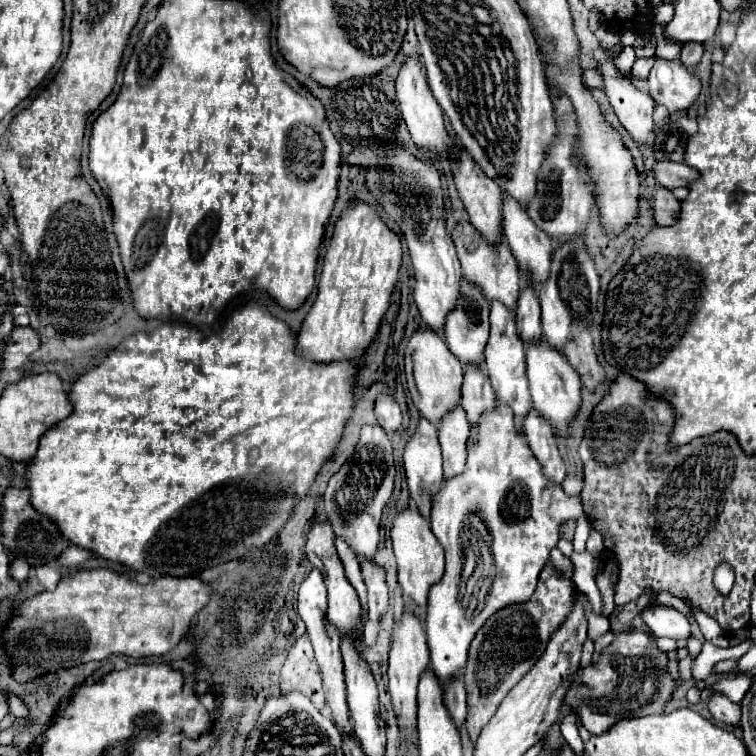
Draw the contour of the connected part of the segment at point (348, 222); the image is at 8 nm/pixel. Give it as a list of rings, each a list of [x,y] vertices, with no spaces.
[[[354,202],[334,226],[324,256],[318,296],[298,332],[298,350],[314,362],[360,360],[372,344],[380,320],[388,310],[390,294],[402,262],[402,242],[380,218],[372,204]]]

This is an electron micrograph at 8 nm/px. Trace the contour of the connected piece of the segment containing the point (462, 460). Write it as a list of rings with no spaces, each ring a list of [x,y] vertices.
[[[458,406],[446,418],[442,418],[438,426],[438,434],[442,444],[442,456],[444,456],[444,476],[454,478],[462,474],[468,456],[470,424],[466,420],[462,406]]]

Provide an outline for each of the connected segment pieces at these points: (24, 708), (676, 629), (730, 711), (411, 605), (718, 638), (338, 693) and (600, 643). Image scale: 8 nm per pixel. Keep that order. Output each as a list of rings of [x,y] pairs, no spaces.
[[[10,696],[8,704],[10,704],[10,712],[12,712],[16,718],[28,718],[30,710],[28,710],[28,704],[26,704],[22,698],[18,698],[18,696]]]
[[[648,606],[648,608],[644,608],[642,618],[654,636],[668,636],[674,640],[688,640],[692,636],[690,620],[674,608]]]
[[[718,692],[712,694],[708,708],[710,708],[712,716],[720,722],[726,722],[726,724],[738,724],[740,722],[740,706],[734,704],[732,700],[728,700],[724,694],[718,694]]]
[[[404,510],[394,518],[390,536],[392,536],[392,546],[398,564],[398,582],[402,586],[404,608],[416,614],[420,620],[424,620],[430,586],[438,584],[444,576],[444,550],[438,544],[436,536],[432,534],[430,522],[422,518],[416,510]]]
[[[692,608],[692,612],[694,612],[694,618],[696,618],[696,622],[698,622],[698,626],[700,626],[700,630],[702,630],[702,634],[708,642],[712,642],[714,646],[720,646],[720,648],[730,646],[726,634],[722,632],[722,628],[710,616],[706,616],[706,614],[702,614],[700,610],[694,610],[694,608]]]
[[[312,570],[310,576],[302,582],[300,594],[298,594],[298,614],[302,616],[308,636],[314,646],[318,670],[322,676],[324,692],[326,692],[326,708],[330,712],[330,718],[340,730],[346,730],[346,734],[354,734],[354,726],[350,722],[348,714],[348,704],[346,704],[346,686],[344,686],[344,674],[342,674],[342,654],[340,654],[340,634],[334,626],[328,624],[326,620],[326,584],[320,574],[320,570]]]
[[[608,632],[606,636],[602,636],[600,640],[596,640],[596,642],[594,642],[594,658],[592,658],[592,662],[594,662],[594,664],[600,660],[602,652],[610,646],[610,642],[612,642],[612,640],[614,640],[614,636],[612,636],[612,632]]]

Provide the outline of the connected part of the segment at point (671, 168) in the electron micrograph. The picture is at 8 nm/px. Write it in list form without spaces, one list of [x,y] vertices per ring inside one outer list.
[[[658,162],[654,168],[654,176],[656,180],[664,186],[664,188],[678,188],[678,186],[690,186],[692,182],[696,182],[700,178],[698,170],[694,170],[688,164],[680,164],[680,162]]]

